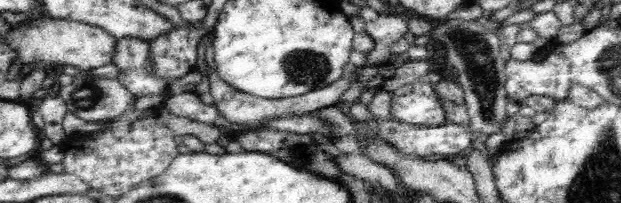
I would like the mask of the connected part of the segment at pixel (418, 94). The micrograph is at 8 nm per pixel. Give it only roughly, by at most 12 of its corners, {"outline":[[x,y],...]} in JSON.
{"outline":[[434,84],[392,92],[392,119],[432,128],[450,117]]}

